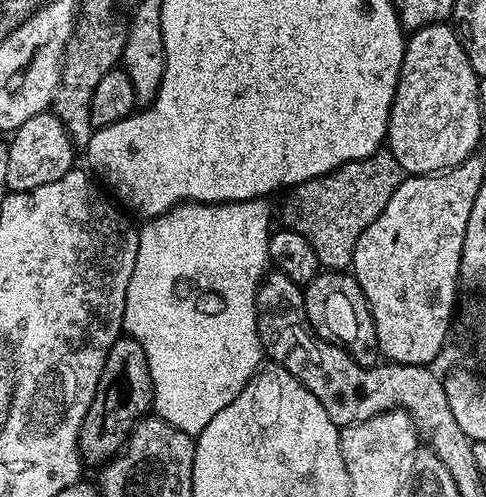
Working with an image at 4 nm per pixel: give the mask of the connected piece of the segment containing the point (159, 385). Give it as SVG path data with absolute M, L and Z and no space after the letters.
M265 200L256 201L229 201L219 205L205 205L199 201L188 201L184 205L177 205L175 209L169 209L164 215L149 218L146 226L138 229L138 250L136 251L136 267L132 267L132 279L128 279L128 291L124 303L124 319L122 328L140 347L144 347L144 355L148 355L148 367L152 375L152 387L154 388L153 412L163 417L172 427L180 431L196 435L212 423L215 415L220 415L250 380L254 378L264 361L260 335L256 327L256 295L258 284L268 272L268 243L270 242L269 225L272 211L266 206Z

